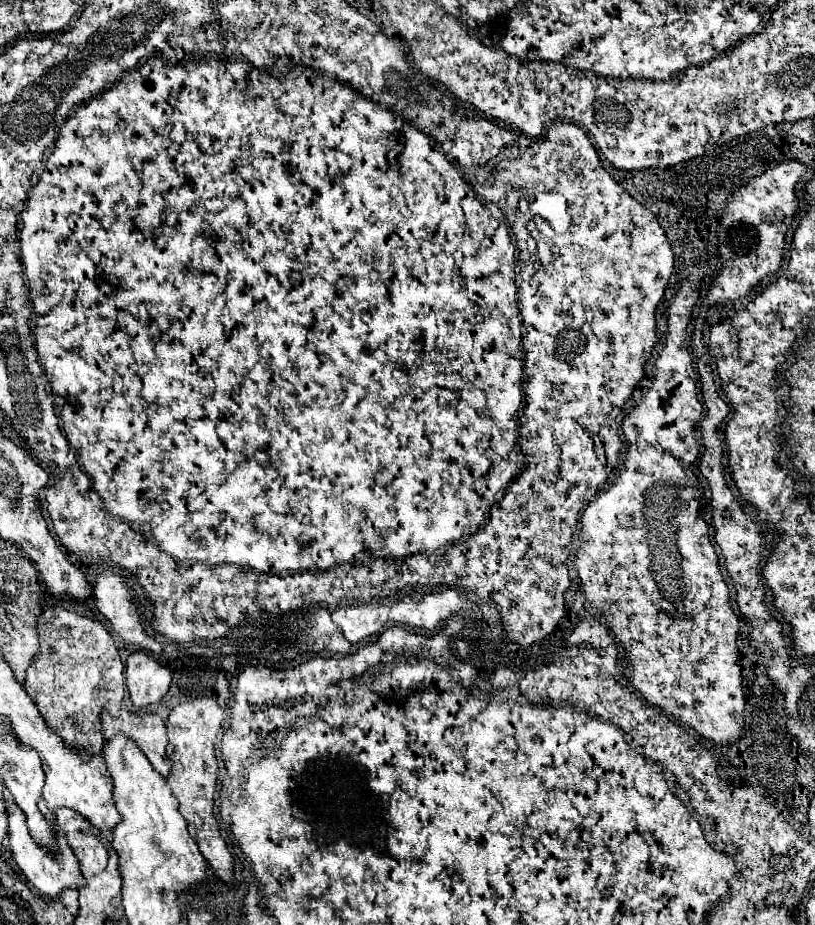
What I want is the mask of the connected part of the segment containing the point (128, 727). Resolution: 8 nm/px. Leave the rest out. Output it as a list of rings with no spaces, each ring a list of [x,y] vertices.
[[[121,708],[119,716],[113,718],[107,710],[101,712],[101,724],[103,724],[103,736],[113,738],[117,734],[125,734],[137,746],[145,752],[147,760],[153,764],[153,768],[167,776],[171,770],[171,762],[165,756],[167,746],[167,730],[165,722],[157,714],[137,714],[129,708]]]

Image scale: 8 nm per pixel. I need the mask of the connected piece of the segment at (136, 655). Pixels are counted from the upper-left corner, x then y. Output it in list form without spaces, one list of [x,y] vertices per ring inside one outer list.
[[[143,650],[129,654],[125,664],[127,688],[131,694],[131,702],[137,708],[159,702],[171,684],[171,670],[161,666]]]

